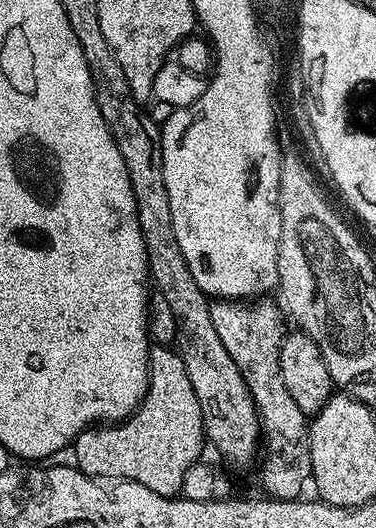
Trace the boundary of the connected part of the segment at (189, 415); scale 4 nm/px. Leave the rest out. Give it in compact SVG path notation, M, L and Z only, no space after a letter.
M153 345L149 351L149 389L145 392L145 397L142 399L140 407L123 421L109 423L104 427L84 429L77 436L76 441L73 442L71 453L77 456L77 461L75 460L76 468L80 469L88 477L94 479L127 479L135 483L143 483L143 487L151 487L151 491L155 491L164 497L176 497L183 487L183 475L187 473L187 467L191 467L197 461L202 460L201 448L206 448L206 445L203 415L199 411L199 399L195 399L195 387L191 387L191 379L187 379L187 367L183 367L183 359L177 353L176 348L167 345Z

